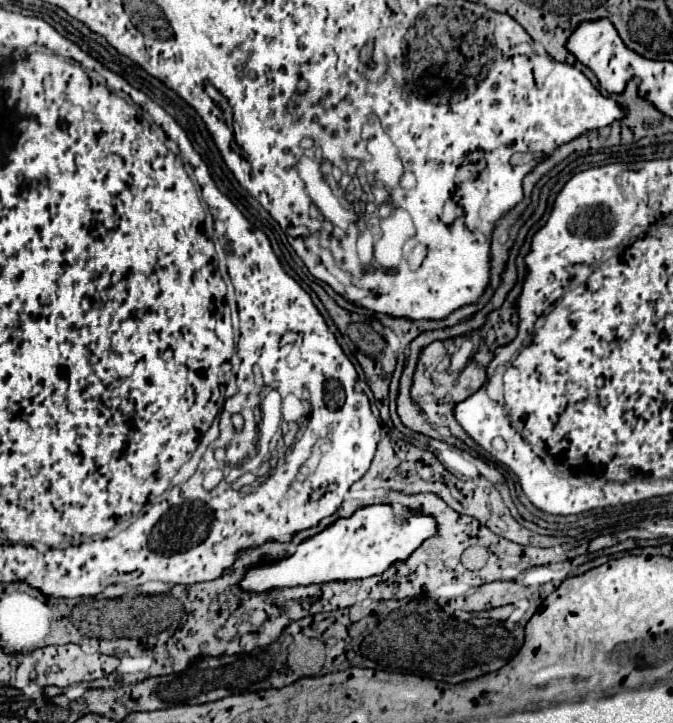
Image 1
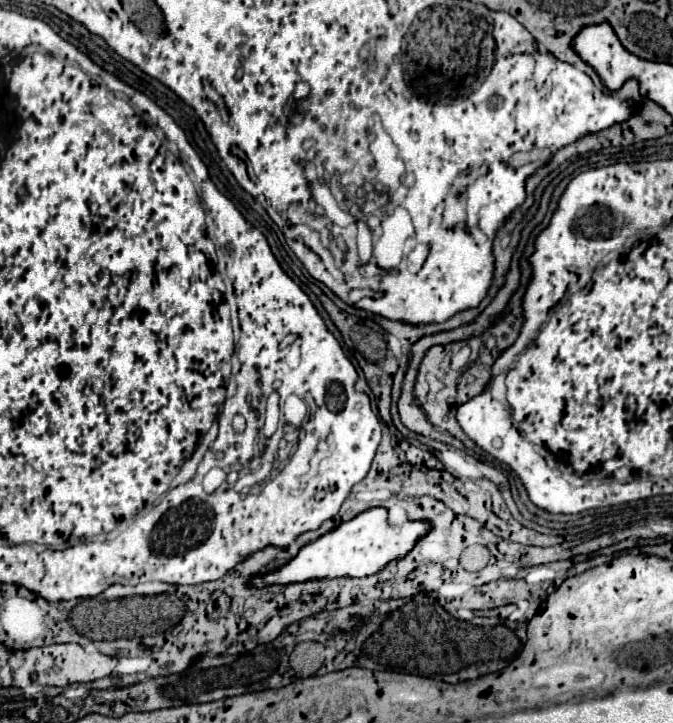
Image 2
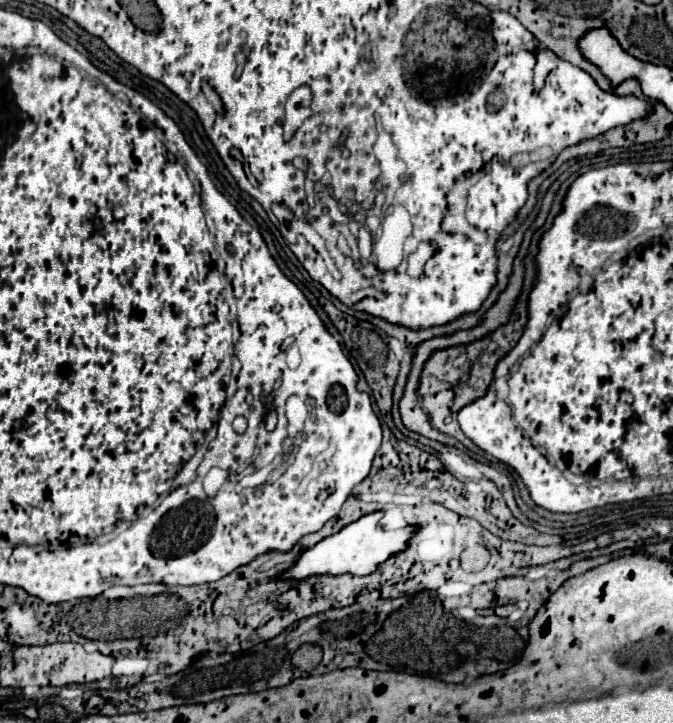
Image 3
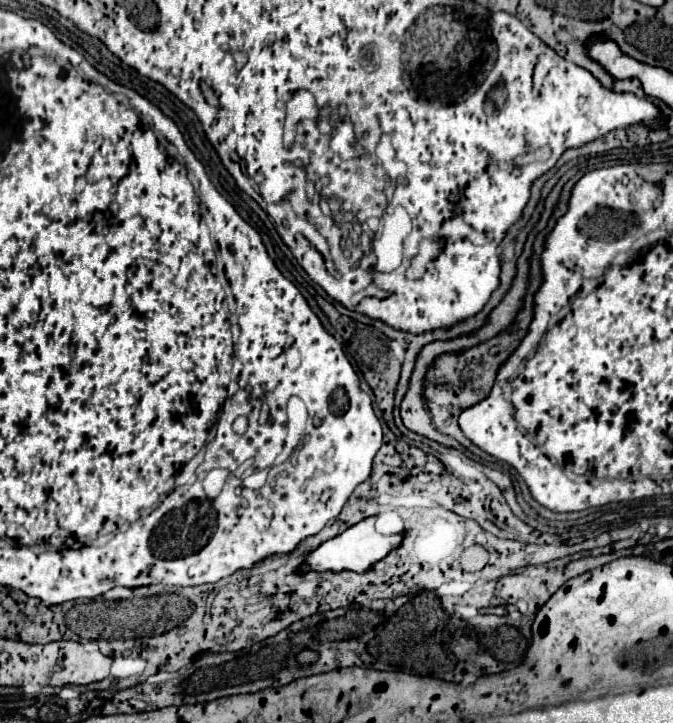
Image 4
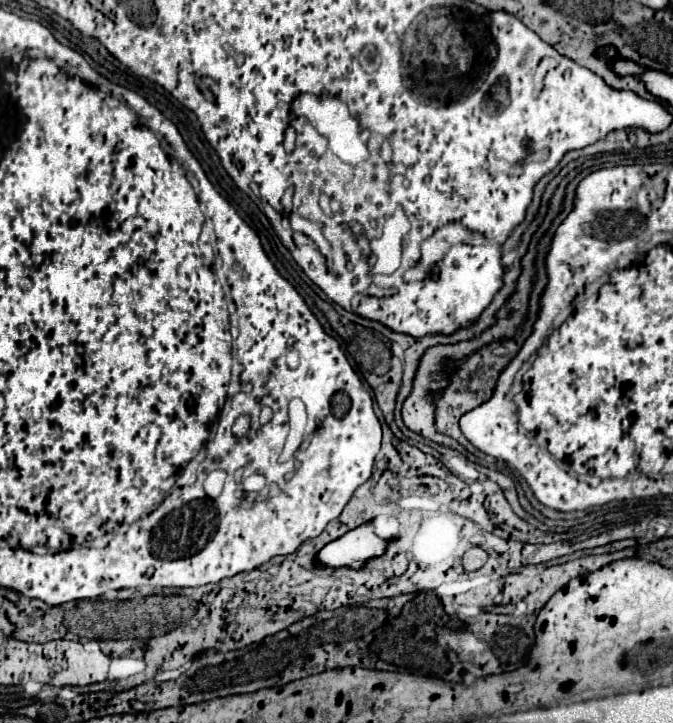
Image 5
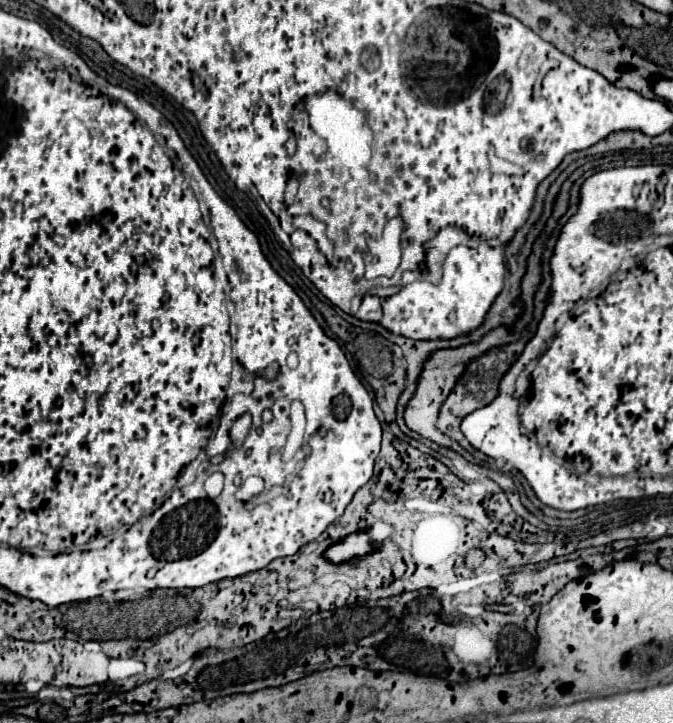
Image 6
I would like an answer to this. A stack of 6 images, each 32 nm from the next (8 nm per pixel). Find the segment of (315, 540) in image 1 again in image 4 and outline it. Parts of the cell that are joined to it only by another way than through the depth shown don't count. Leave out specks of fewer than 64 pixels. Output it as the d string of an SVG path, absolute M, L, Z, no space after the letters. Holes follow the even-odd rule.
M368 516L368 518L360 520L358 524L346 528L342 534L322 542L318 548L314 548L312 552L306 554L306 558L298 566L298 572L300 574L308 574L308 572L334 572L336 574L336 572L344 572L344 570L350 570L350 572L356 572L356 574L370 572L376 562L384 560L404 540L404 532L398 532L398 534L376 532L374 522L376 522L376 516Z

